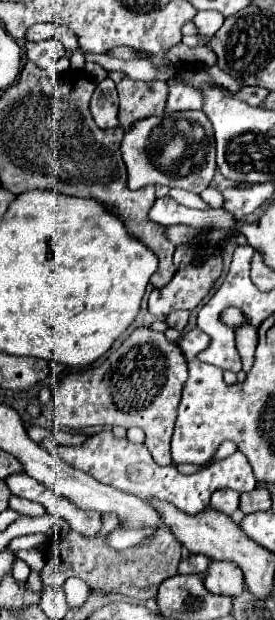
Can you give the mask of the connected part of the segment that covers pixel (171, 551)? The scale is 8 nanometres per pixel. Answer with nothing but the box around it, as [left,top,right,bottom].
[41,513,181,601]

